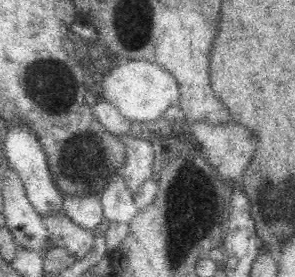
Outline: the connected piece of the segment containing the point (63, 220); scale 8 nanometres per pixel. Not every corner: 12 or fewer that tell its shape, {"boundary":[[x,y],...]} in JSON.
{"boundary":[[64,210],[41,217],[52,245],[81,260],[94,230],[78,226]]}

